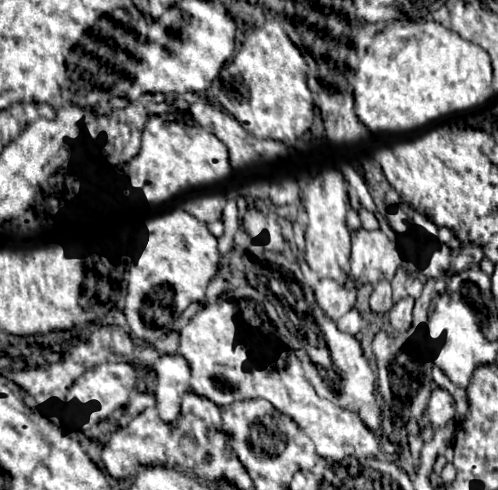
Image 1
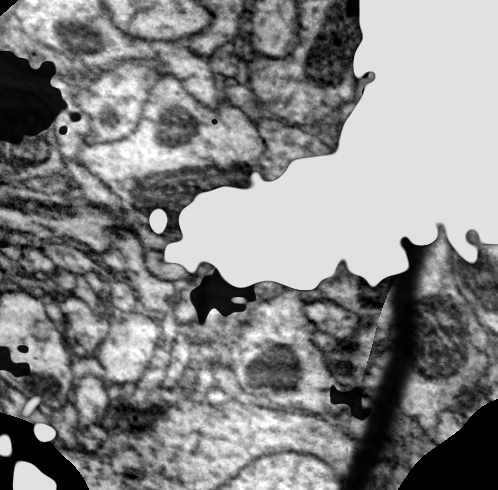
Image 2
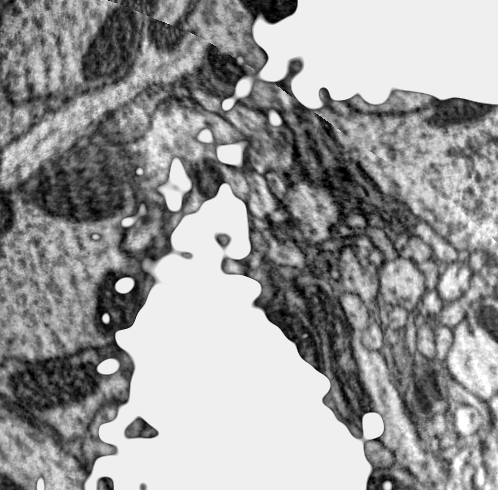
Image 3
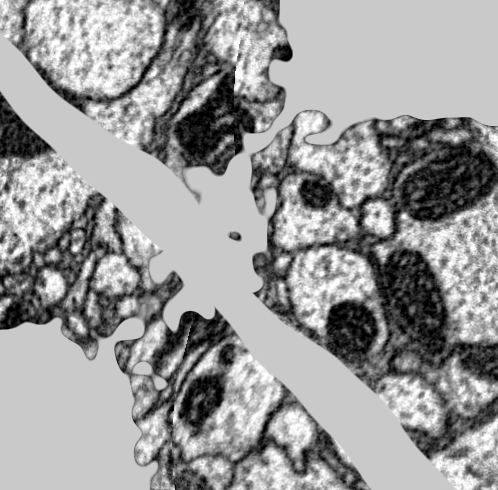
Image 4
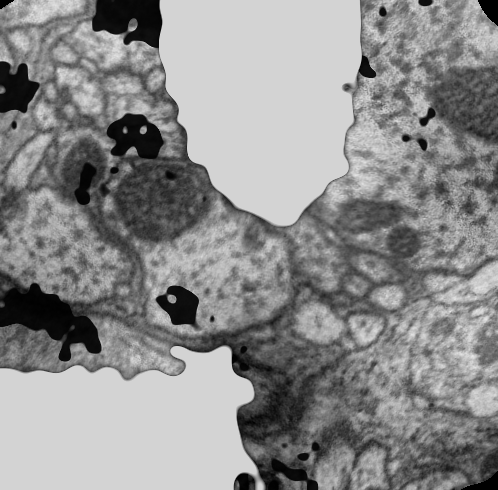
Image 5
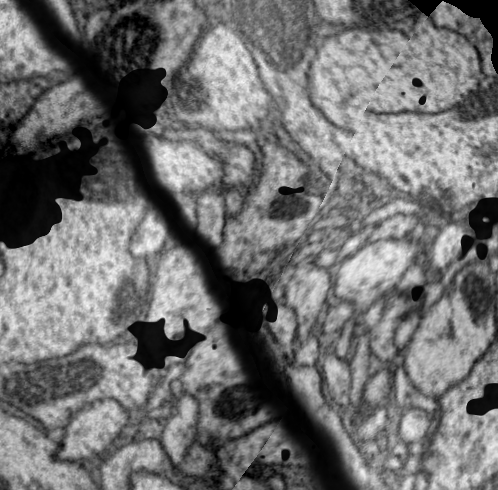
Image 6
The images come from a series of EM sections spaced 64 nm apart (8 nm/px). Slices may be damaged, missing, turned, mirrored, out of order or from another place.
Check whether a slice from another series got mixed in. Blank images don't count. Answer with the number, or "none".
5

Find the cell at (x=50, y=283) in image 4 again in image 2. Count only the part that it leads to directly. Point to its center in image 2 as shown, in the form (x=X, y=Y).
(x=89, y=399)

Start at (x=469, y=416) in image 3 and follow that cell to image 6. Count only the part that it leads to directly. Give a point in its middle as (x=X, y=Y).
(x=415, y=426)

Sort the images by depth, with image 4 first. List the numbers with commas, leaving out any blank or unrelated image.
4, 1, 3, 6, 2

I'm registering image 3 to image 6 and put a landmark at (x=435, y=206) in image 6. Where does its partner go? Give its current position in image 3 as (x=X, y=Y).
(x=449, y=237)

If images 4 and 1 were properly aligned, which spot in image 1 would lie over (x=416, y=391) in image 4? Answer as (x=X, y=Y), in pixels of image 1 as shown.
(x=100, y=379)

